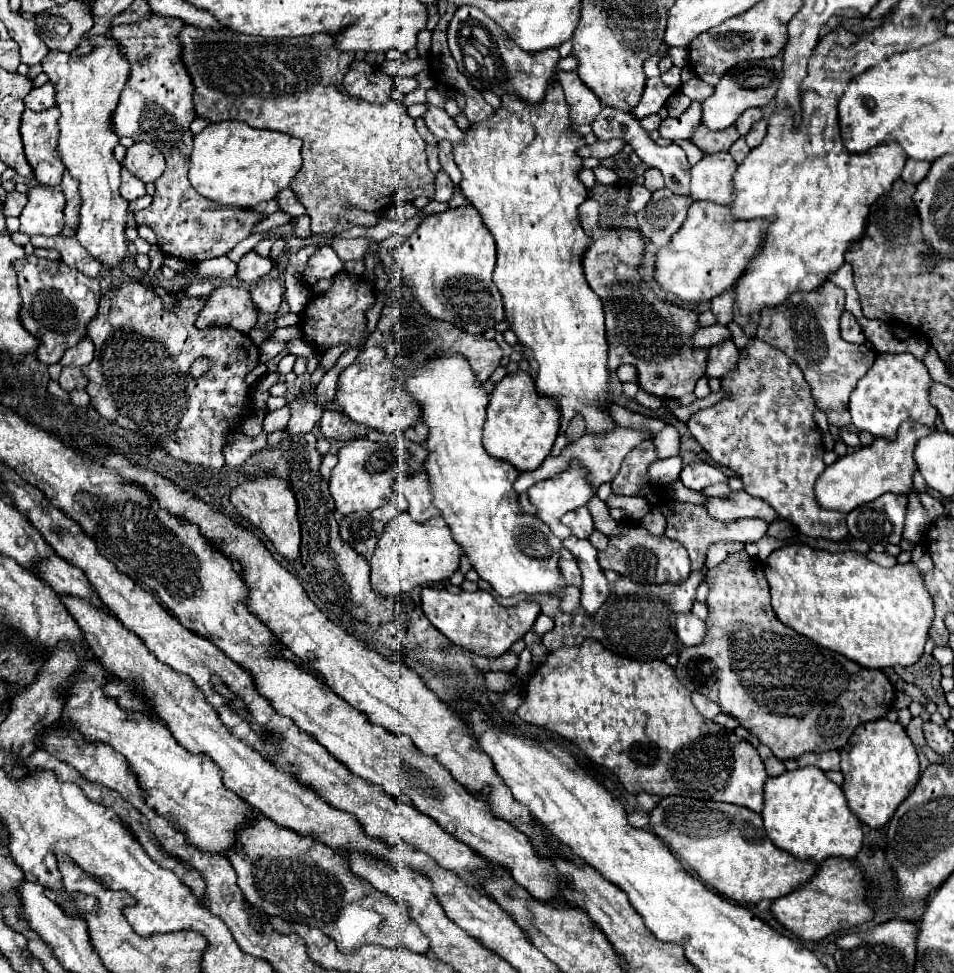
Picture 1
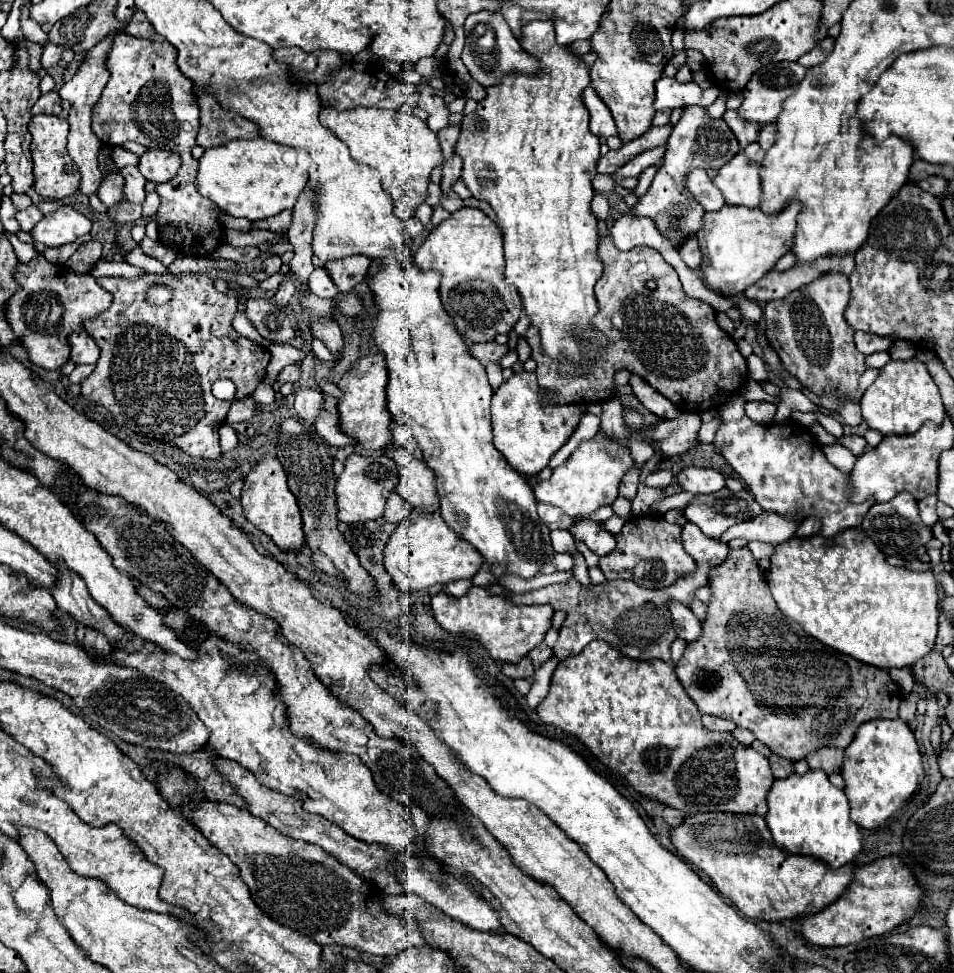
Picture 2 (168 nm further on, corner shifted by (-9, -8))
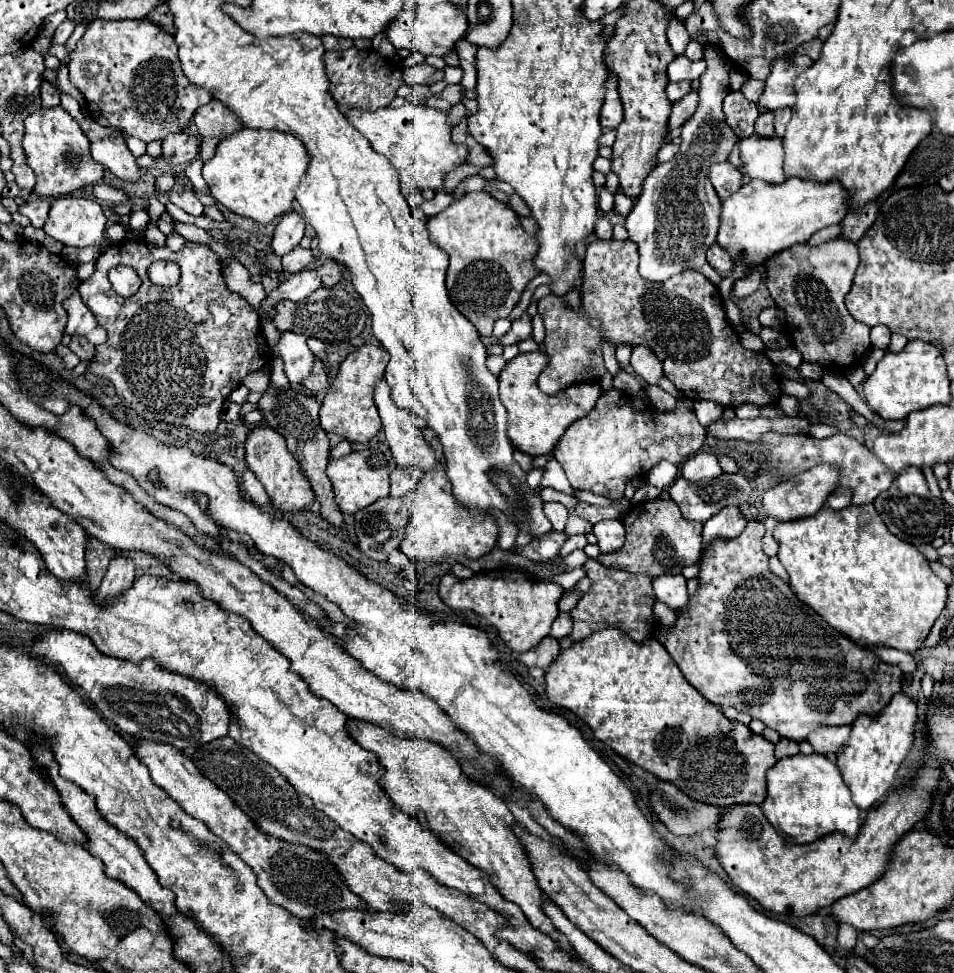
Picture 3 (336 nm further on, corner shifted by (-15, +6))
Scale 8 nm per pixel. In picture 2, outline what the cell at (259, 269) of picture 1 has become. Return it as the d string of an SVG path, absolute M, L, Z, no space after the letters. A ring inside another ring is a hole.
M272 255L272 257L264 259L264 263L262 263L262 271L266 275L276 275L280 271L280 267L282 267L282 263L280 263L280 257L278 255Z

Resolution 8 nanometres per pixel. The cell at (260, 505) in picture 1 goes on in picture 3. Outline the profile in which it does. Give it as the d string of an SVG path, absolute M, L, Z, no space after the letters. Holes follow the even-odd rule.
M254 427L246 433L246 463L256 479L264 485L270 499L274 499L274 507L282 511L302 511L306 505L314 501L314 491L310 481L300 469L300 463L286 449L286 441L280 433L270 427Z

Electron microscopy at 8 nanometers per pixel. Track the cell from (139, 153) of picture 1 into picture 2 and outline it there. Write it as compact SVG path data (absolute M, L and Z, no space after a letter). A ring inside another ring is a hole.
M148 149L144 155L140 155L138 163L140 173L154 183L166 183L174 179L178 167L180 167L180 157L172 151L162 151L162 149Z

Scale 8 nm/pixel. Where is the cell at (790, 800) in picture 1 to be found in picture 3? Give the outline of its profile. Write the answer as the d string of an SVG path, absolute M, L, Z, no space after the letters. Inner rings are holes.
M820 753L794 755L780 759L768 773L768 795L760 805L772 827L794 843L814 843L816 839L840 831L856 837L860 829L860 809L854 805L848 785L842 781L838 767Z

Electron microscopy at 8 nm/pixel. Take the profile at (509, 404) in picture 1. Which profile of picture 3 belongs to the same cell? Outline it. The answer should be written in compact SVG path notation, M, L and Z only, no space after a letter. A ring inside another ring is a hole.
M542 351L534 353L518 353L512 361L506 363L506 367L500 373L500 401L508 411L508 439L510 443L536 457L536 455L548 455L556 447L558 439L564 435L564 431L578 419L590 413L590 409L596 405L596 399L602 393L602 387L598 381L590 383L576 383L566 387L564 391L556 395L546 395L538 389L538 375L548 365L548 355Z

